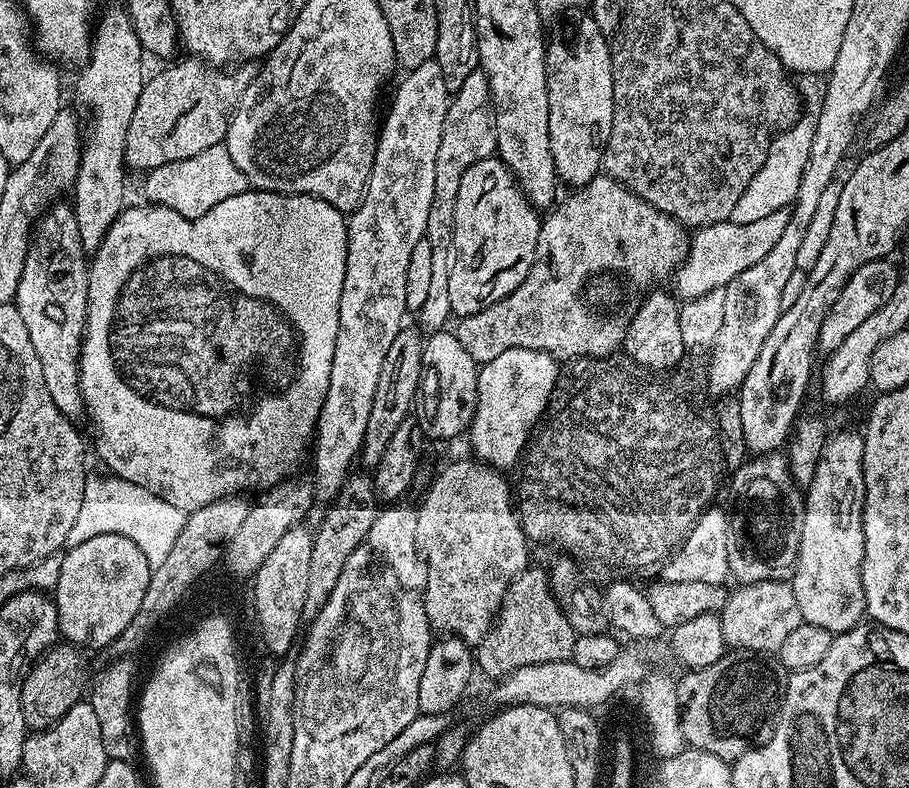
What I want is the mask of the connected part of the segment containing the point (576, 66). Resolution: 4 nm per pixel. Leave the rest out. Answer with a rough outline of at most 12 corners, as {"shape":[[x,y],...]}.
{"shape":[[590,16],[545,49],[550,154],[579,190],[601,175],[613,60]]}

